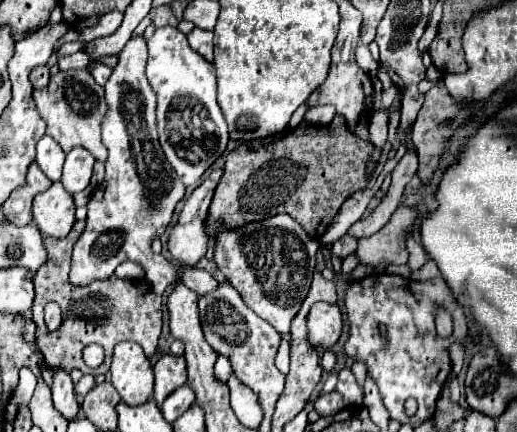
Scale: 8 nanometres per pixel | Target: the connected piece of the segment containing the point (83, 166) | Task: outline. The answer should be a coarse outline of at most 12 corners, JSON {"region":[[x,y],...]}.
{"region":[[83,147],[67,153],[61,183],[71,195],[83,191],[95,157]]}

